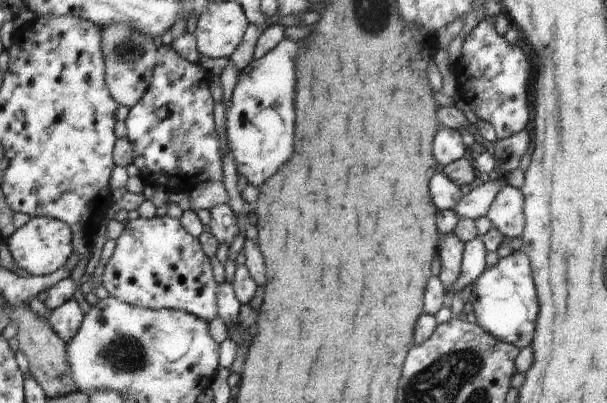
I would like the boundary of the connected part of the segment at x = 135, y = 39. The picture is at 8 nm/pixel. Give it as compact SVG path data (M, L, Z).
M108 24L100 28L103 59L106 61L106 84L112 97L129 109L135 107L151 86L152 74L158 60L158 47L154 38L136 30L132 24Z

